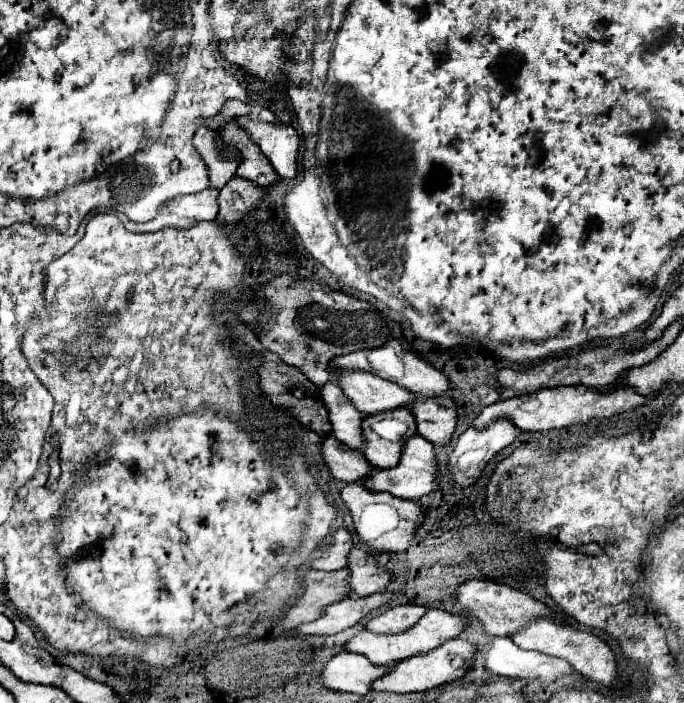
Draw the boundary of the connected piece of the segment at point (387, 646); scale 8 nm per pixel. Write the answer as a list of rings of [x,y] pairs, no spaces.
[[[428,609],[428,613],[420,619],[420,623],[416,623],[412,629],[408,629],[404,633],[378,635],[378,633],[372,633],[372,631],[364,629],[354,639],[350,639],[344,645],[344,649],[368,657],[374,665],[388,665],[388,663],[396,663],[400,659],[410,659],[412,655],[428,653],[434,647],[438,647],[440,643],[446,643],[448,639],[460,637],[460,633],[466,625],[468,625],[468,619],[464,619],[464,615],[454,615],[454,613],[448,613],[448,611],[442,611],[442,609]]]

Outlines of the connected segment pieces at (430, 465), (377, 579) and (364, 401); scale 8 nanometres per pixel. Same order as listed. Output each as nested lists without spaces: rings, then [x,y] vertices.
[[[420,435],[410,437],[406,441],[406,445],[404,445],[402,459],[400,459],[398,467],[380,469],[372,477],[368,477],[362,485],[366,489],[370,489],[370,491],[388,491],[388,493],[392,493],[396,497],[416,499],[416,501],[420,497],[424,497],[424,495],[430,495],[430,493],[438,491],[440,489],[440,483],[438,483],[438,459],[436,459],[434,445],[430,441],[426,441],[424,437],[420,437]]]
[[[352,549],[348,569],[350,569],[348,585],[352,589],[352,597],[366,597],[372,593],[380,593],[392,581],[392,573],[380,567],[374,555],[366,549]]]
[[[340,373],[340,389],[348,395],[352,405],[366,415],[376,415],[376,411],[388,409],[392,411],[396,407],[408,407],[416,401],[416,395],[372,373]]]

